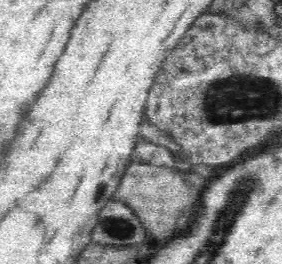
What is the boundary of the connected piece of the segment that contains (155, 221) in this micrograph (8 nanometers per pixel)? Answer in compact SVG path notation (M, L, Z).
M131 161L127 164L123 176L111 199L123 203L135 213L139 219L150 243L173 236L174 231L183 219L189 217L189 212L195 210L195 203L200 194L187 183L184 175L175 167L155 166L149 163Z

